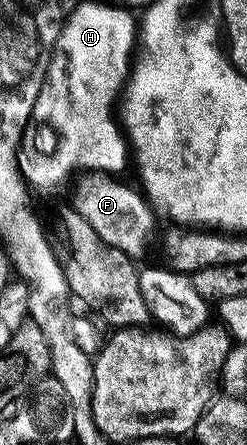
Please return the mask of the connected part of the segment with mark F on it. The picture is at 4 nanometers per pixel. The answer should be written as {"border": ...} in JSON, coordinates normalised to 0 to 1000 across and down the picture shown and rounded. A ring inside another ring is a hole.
{"border":[[[413,384],[344,387],[308,411],[291,461],[312,476],[389,524],[405,526],[413,539],[462,557],[486,560],[506,573],[538,582],[591,560],[591,537],[623,510],[628,476],[591,445],[555,425],[470,404],[466,396]]]}

